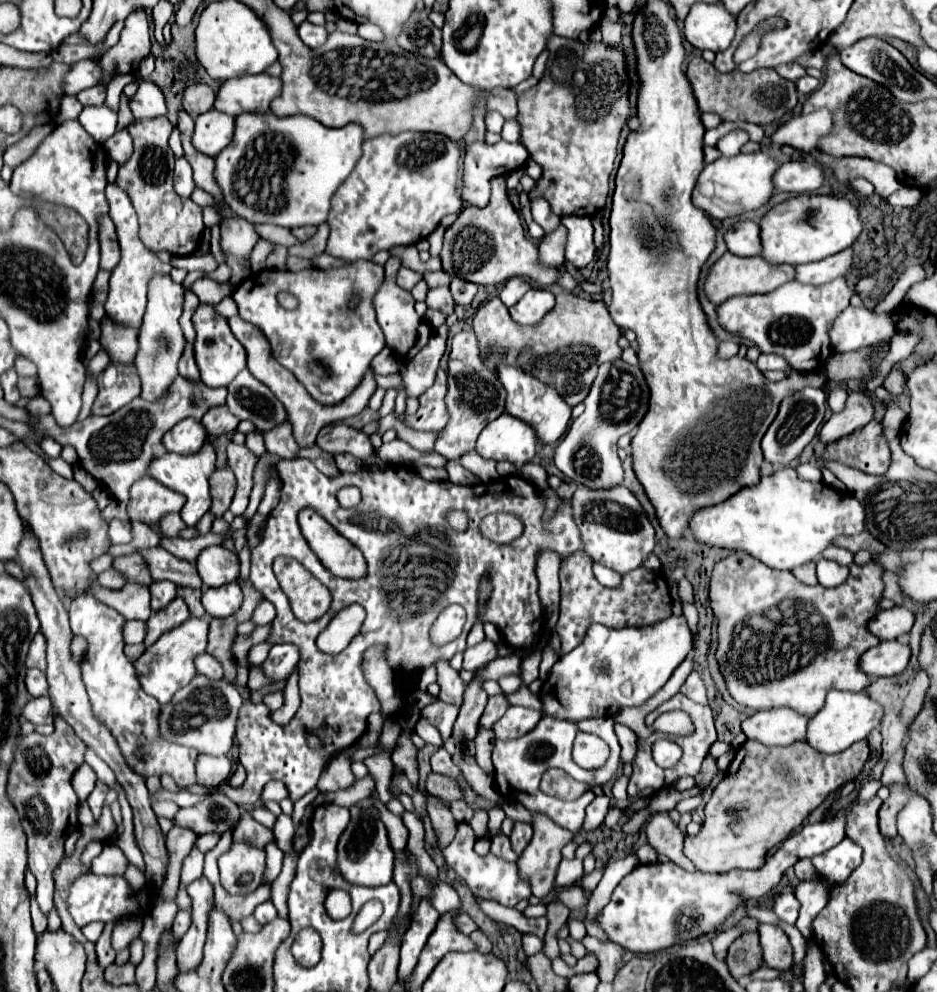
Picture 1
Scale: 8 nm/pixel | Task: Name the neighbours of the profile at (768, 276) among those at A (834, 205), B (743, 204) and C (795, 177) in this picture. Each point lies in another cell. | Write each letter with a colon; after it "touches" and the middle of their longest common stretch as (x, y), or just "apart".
A: touches (775, 263)
B: apart
C: apart

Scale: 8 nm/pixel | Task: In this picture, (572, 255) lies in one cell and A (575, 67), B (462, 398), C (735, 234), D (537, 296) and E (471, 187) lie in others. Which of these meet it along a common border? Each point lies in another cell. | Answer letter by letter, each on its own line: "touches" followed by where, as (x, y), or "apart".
A: touches (576, 215)
B: apart
C: apart
D: apart
E: apart

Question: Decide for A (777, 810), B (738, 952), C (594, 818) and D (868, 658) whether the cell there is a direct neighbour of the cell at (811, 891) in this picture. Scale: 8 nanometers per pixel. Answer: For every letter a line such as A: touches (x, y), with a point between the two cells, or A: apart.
A: apart
B: apart
C: apart
D: apart

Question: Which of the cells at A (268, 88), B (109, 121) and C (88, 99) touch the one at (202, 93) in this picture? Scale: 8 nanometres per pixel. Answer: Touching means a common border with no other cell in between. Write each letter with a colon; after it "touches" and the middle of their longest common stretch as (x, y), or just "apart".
A: touches (214, 99)
B: apart
C: apart

